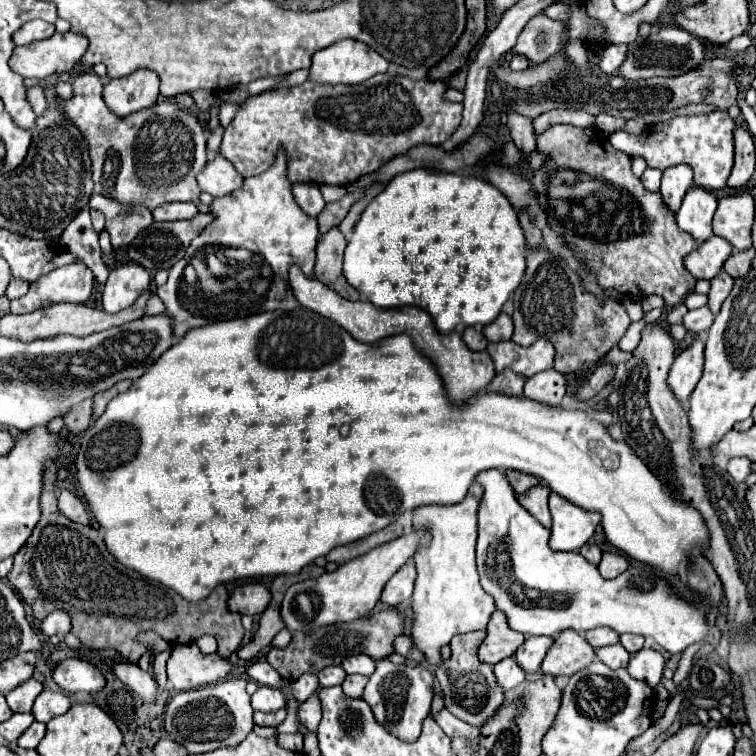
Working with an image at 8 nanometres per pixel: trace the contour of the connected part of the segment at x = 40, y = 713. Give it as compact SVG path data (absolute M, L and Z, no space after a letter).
M43 690L35 704L33 704L33 716L37 722L49 722L51 718L65 714L67 708L71 706L71 700L63 692L53 692L53 690Z

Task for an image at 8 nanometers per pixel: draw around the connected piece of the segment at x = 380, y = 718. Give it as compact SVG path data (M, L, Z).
M379 660L375 672L369 676L363 700L371 706L375 720L381 726L385 726L393 736L397 736L403 742L415 742L421 734L423 720L429 716L433 690L435 690L435 678L425 666L421 664L397 666L389 660Z

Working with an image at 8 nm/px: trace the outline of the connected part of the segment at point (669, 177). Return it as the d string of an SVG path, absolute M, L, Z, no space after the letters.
M677 164L673 168L663 170L663 180L661 180L661 196L665 200L665 204L677 212L681 206L681 200L687 192L687 188L691 188L693 184L693 172L689 172L687 164Z

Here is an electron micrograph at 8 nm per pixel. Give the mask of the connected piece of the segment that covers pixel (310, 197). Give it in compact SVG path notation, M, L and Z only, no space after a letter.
M293 184L293 194L305 214L317 218L323 212L325 200L315 184Z

